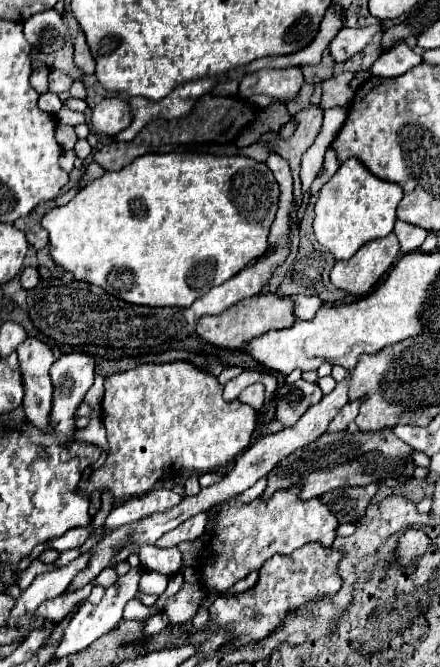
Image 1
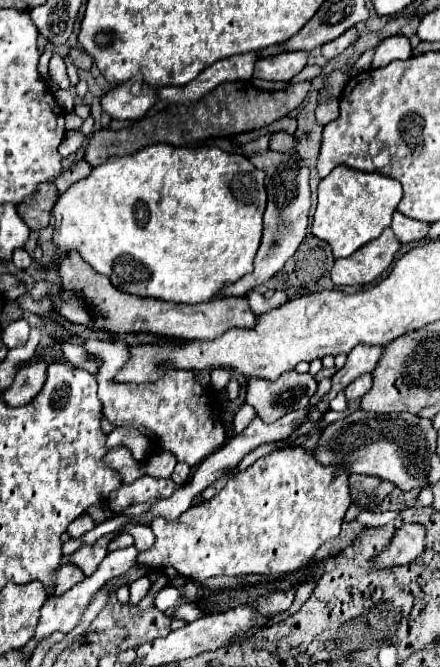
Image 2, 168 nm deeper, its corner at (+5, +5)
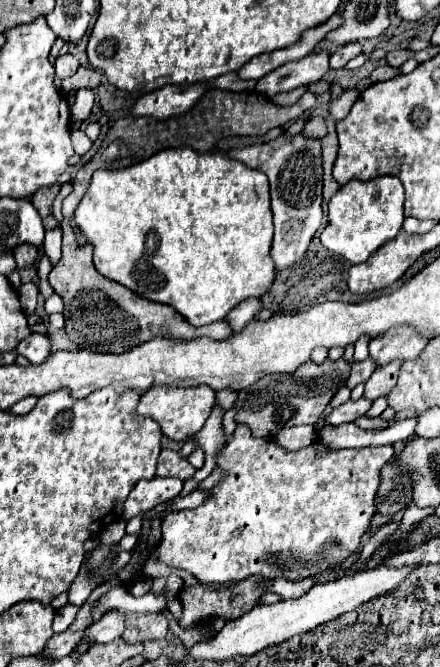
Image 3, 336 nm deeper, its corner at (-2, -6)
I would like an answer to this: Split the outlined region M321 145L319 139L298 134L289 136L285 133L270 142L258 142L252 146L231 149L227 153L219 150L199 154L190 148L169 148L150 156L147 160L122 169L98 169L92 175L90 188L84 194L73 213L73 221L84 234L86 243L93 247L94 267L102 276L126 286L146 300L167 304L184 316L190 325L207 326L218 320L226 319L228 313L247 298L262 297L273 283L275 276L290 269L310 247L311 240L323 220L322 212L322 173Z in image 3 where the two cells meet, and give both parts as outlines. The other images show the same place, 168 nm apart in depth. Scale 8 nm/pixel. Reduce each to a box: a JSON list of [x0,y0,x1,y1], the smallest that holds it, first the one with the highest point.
[[227,133,323,275],[73,148,276,327]]

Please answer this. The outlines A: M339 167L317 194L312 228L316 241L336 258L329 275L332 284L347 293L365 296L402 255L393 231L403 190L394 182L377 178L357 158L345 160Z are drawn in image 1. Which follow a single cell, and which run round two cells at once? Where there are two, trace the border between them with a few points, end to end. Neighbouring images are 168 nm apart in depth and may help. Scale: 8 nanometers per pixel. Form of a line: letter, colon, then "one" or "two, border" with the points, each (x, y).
A: two, border (392, 232), (384, 237), (366, 241), (352, 255), (336, 261)

